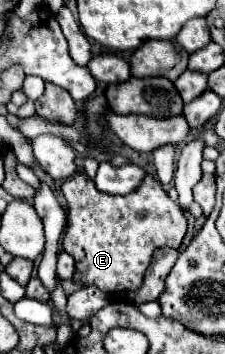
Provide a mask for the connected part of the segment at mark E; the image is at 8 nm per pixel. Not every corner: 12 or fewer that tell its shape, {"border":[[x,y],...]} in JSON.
{"border":[[153,175],[105,195],[61,185],[73,281],[137,291],[153,251],[179,247],[183,209]]}

